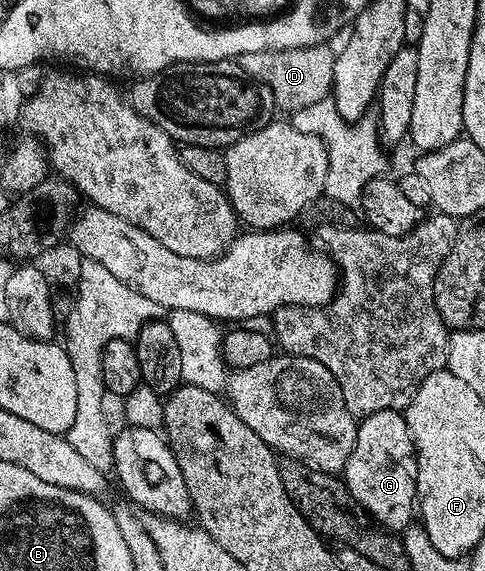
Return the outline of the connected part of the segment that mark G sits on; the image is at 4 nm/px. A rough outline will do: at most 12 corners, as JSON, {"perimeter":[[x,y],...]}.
{"perimeter":[[403,412],[359,421],[342,479],[381,528],[418,508]]}

